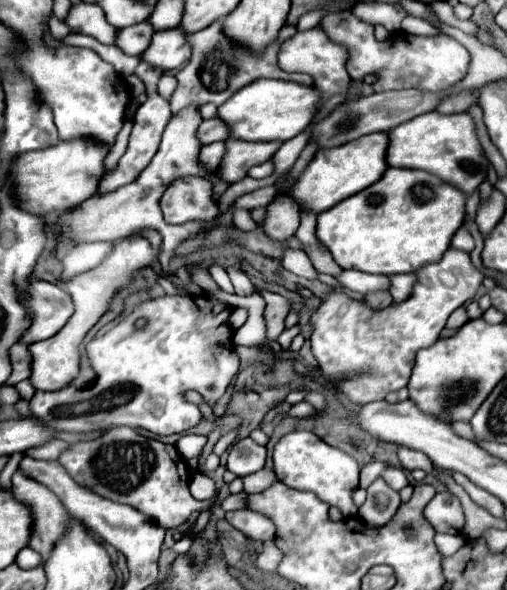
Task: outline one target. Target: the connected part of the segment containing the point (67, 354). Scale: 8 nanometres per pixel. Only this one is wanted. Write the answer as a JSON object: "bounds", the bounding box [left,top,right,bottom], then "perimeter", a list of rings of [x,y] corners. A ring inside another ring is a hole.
{"bounds":[28,238,158,390],"perimeter":[[[124,238],[104,258],[104,262],[100,266],[96,266],[88,272],[82,272],[66,282],[64,288],[70,292],[76,312],[72,314],[68,324],[60,332],[56,332],[52,338],[40,340],[40,342],[34,342],[28,346],[28,350],[32,354],[30,382],[34,384],[36,390],[58,390],[58,388],[64,388],[72,378],[76,378],[78,364],[80,364],[78,346],[80,346],[82,338],[98,322],[98,318],[106,312],[108,302],[116,294],[116,290],[130,282],[132,272],[142,268],[144,264],[152,264],[152,260],[156,260],[156,256],[158,256],[158,250],[152,250],[150,242],[146,238],[138,238],[138,240]]]}

